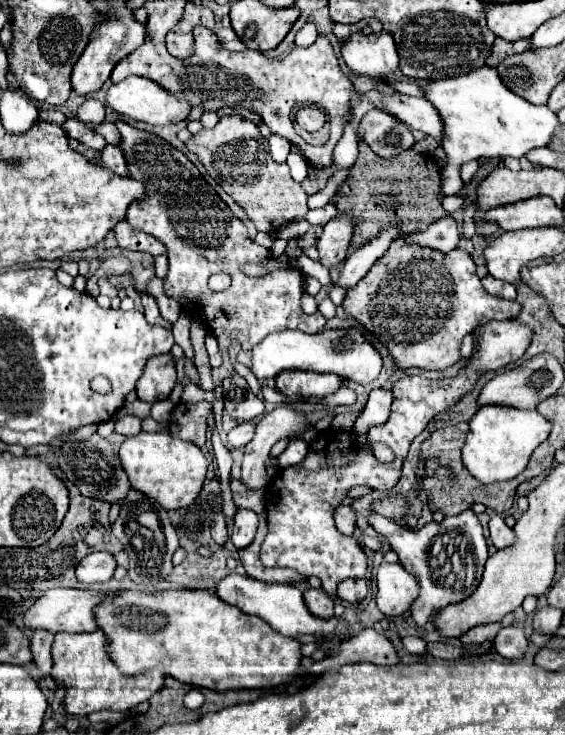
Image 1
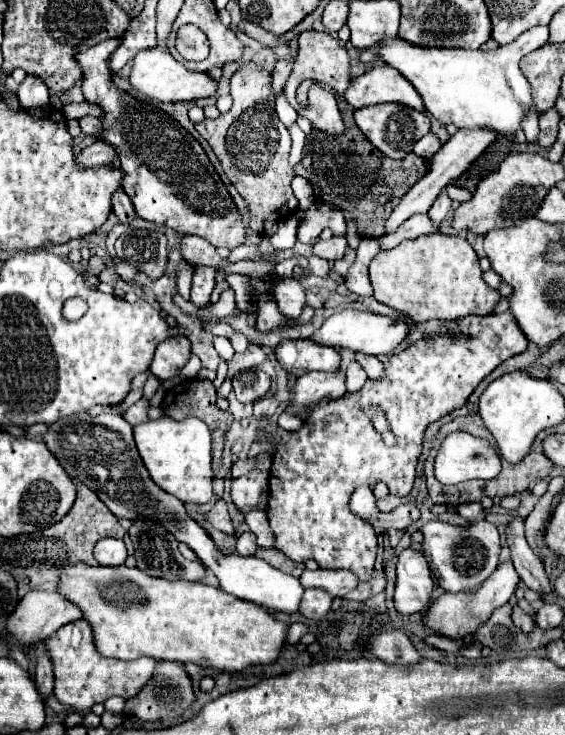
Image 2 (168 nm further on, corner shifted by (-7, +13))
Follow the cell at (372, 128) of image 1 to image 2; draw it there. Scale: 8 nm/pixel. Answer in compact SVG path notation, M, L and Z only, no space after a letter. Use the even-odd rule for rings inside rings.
M375 104L375 106L365 106L355 110L355 124L361 128L361 132L389 158L395 160L403 160L407 156L407 152L413 150L413 146L417 144L417 140L421 136L425 136L431 128L429 118L425 116L425 112L403 106L403 104Z

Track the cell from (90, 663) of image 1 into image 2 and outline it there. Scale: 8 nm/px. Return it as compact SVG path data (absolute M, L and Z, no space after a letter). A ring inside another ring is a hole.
M83 618L59 628L55 634L51 634L45 640L45 646L55 672L55 690L53 690L55 698L61 704L71 706L81 714L87 714L93 704L105 702L111 696L121 696L125 700L133 698L153 676L153 668L155 668L155 660L149 656L143 656L141 664L103 658L93 644L91 626Z

